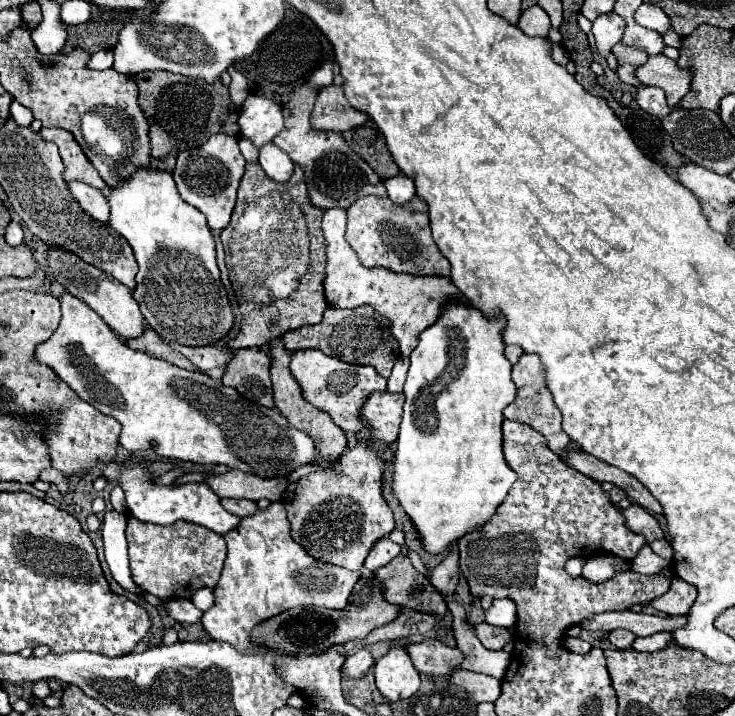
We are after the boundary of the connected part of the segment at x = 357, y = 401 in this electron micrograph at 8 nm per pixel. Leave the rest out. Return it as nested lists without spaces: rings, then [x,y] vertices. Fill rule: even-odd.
[[[296,350],[292,352],[290,370],[296,378],[296,382],[302,388],[304,398],[314,404],[316,408],[330,414],[336,426],[340,426],[344,432],[358,432],[362,428],[362,422],[358,420],[360,406],[370,396],[370,392],[386,390],[386,378],[382,378],[372,366],[356,366],[342,362],[338,358],[326,356],[320,350]]]

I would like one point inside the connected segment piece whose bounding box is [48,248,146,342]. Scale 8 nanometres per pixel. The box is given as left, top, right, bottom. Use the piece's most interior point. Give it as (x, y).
(112, 301)

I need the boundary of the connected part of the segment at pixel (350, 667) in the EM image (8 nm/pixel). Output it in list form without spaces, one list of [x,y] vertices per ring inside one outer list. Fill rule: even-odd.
[[[358,650],[356,654],[348,656],[344,662],[344,674],[350,678],[362,678],[374,666],[374,658],[368,650]]]

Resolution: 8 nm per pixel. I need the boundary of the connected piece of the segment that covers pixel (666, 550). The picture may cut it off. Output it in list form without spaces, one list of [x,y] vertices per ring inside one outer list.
[[[662,538],[662,540],[654,540],[654,542],[650,542],[648,546],[650,546],[658,556],[662,556],[662,558],[672,558],[672,554],[674,554],[674,552],[672,552],[672,546],[670,546],[664,538]]]

